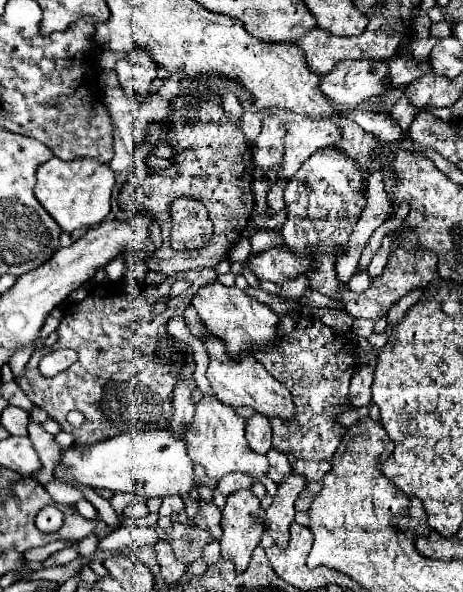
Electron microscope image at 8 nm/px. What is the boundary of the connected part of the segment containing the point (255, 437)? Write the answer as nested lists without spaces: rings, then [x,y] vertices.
[[[254,414],[246,418],[246,440],[250,442],[250,448],[258,454],[266,454],[272,446],[272,426],[268,418],[262,418],[262,414]]]

